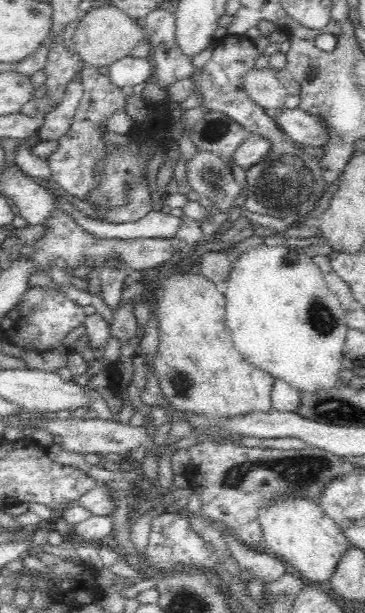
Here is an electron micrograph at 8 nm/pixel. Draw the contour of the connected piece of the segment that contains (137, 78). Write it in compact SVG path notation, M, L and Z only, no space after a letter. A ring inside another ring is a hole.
M127 55L109 65L109 80L120 89L145 83L152 75L153 63L150 58Z

